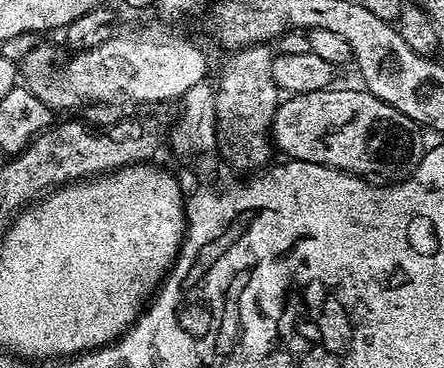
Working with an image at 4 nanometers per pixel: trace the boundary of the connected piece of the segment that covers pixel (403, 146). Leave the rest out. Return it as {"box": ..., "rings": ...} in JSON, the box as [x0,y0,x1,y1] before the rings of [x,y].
{"box":[269,88,425,180],"rings":[[[337,88],[317,90],[316,92],[300,92],[291,94],[280,103],[279,109],[269,129],[270,139],[274,147],[284,152],[284,157],[293,160],[304,160],[314,164],[324,164],[327,168],[335,168],[351,175],[364,178],[379,176],[388,180],[406,179],[415,171],[425,151],[424,133],[420,125],[394,110],[388,103],[381,102],[367,89],[337,90]]]}

